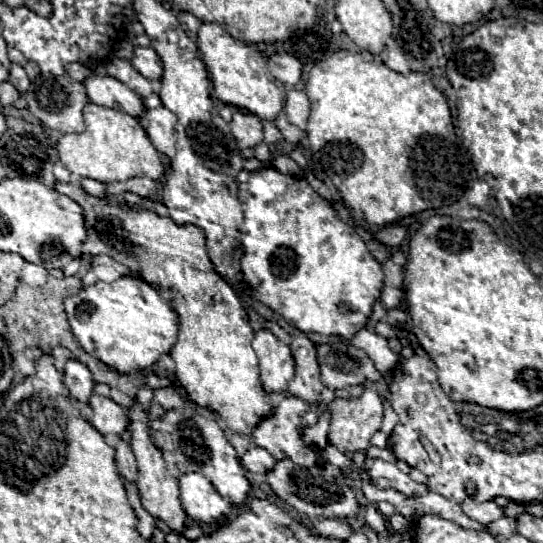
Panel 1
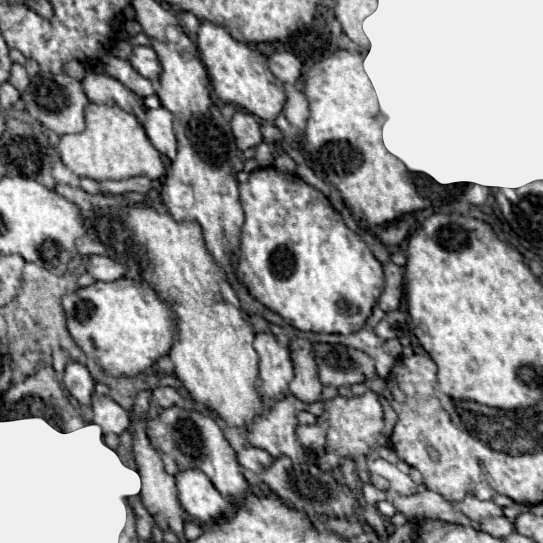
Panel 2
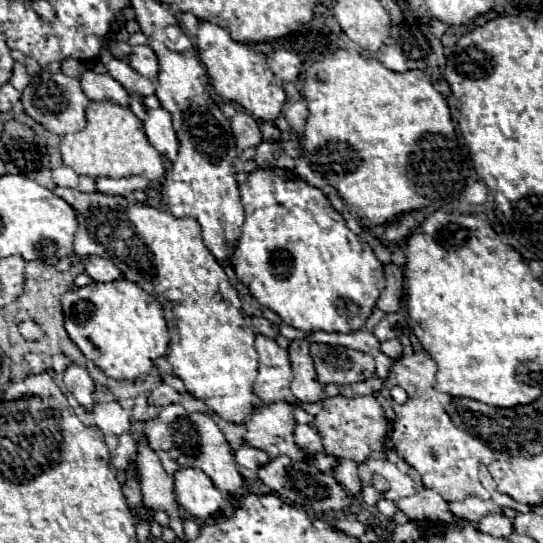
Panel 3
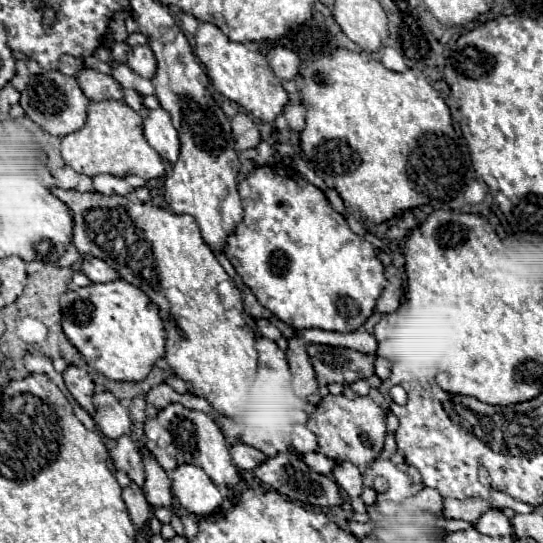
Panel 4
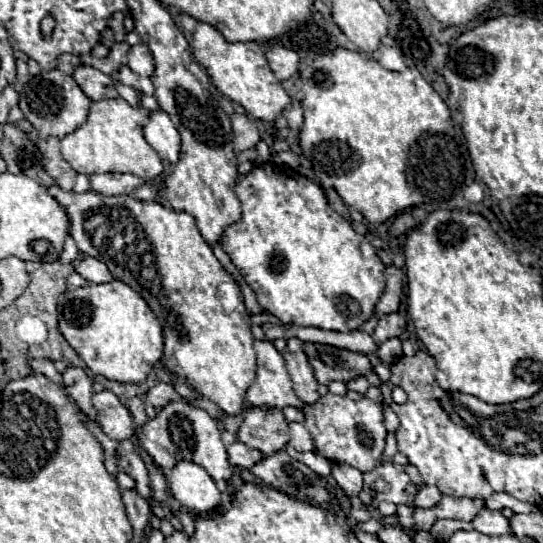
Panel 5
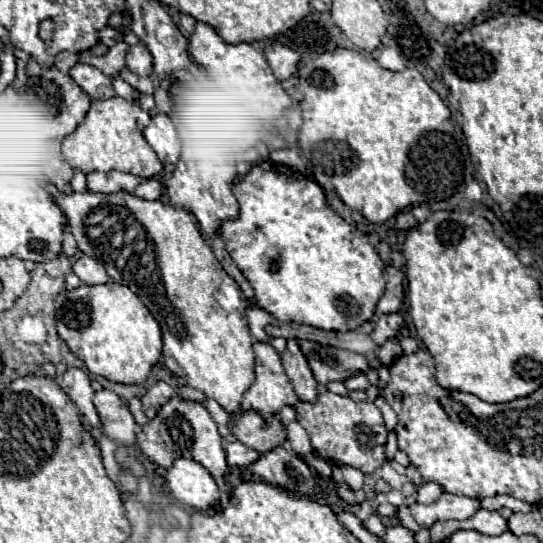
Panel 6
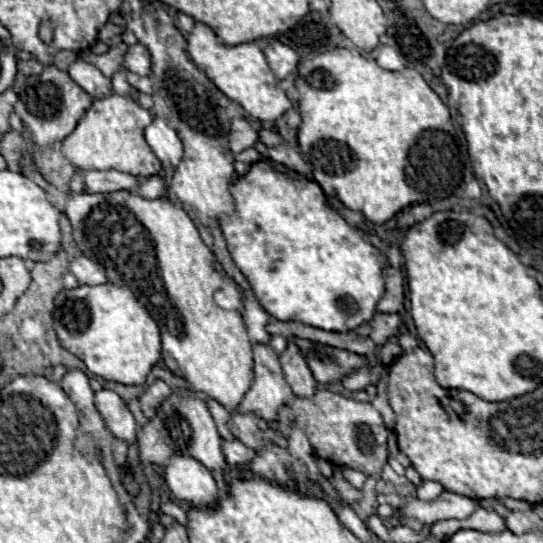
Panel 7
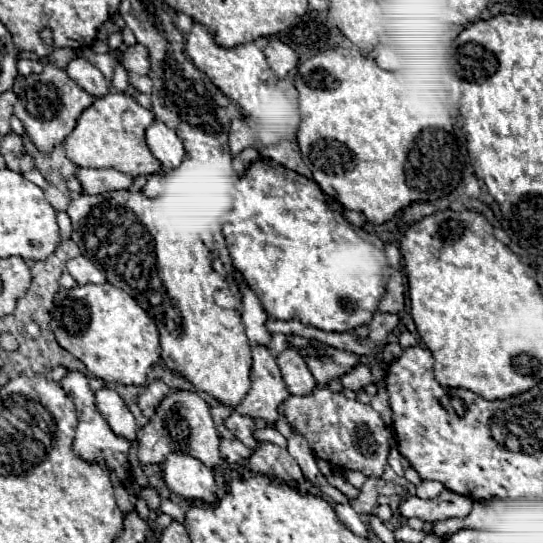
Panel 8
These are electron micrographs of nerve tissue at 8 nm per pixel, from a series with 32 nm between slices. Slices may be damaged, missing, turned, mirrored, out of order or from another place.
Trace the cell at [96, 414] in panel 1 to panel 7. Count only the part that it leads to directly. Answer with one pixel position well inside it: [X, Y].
[120, 423]

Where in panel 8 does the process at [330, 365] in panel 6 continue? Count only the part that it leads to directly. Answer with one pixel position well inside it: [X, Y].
[326, 363]

